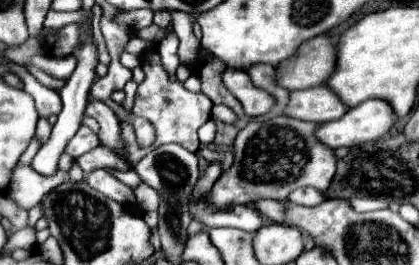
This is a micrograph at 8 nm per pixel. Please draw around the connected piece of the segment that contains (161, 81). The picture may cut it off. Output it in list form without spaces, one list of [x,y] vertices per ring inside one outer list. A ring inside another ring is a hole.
[[[148,50],[142,56],[142,68],[144,68],[146,80],[144,80],[144,84],[138,86],[132,114],[134,116],[144,116],[144,118],[148,118],[154,124],[154,128],[156,128],[154,146],[176,142],[176,144],[184,146],[186,150],[196,152],[198,150],[196,132],[210,118],[210,98],[200,94],[200,92],[198,94],[188,92],[178,80],[170,80],[170,76],[164,72],[164,68],[160,64],[160,56],[158,56],[156,50]],[[184,106],[200,106],[200,114],[192,112],[192,110],[186,110]]]

